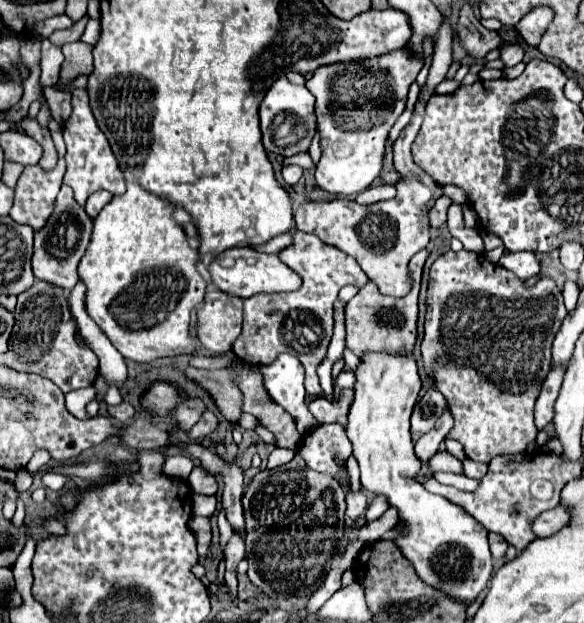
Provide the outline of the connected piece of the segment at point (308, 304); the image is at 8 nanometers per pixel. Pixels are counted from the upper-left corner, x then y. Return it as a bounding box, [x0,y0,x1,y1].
[232,230,368,394]

